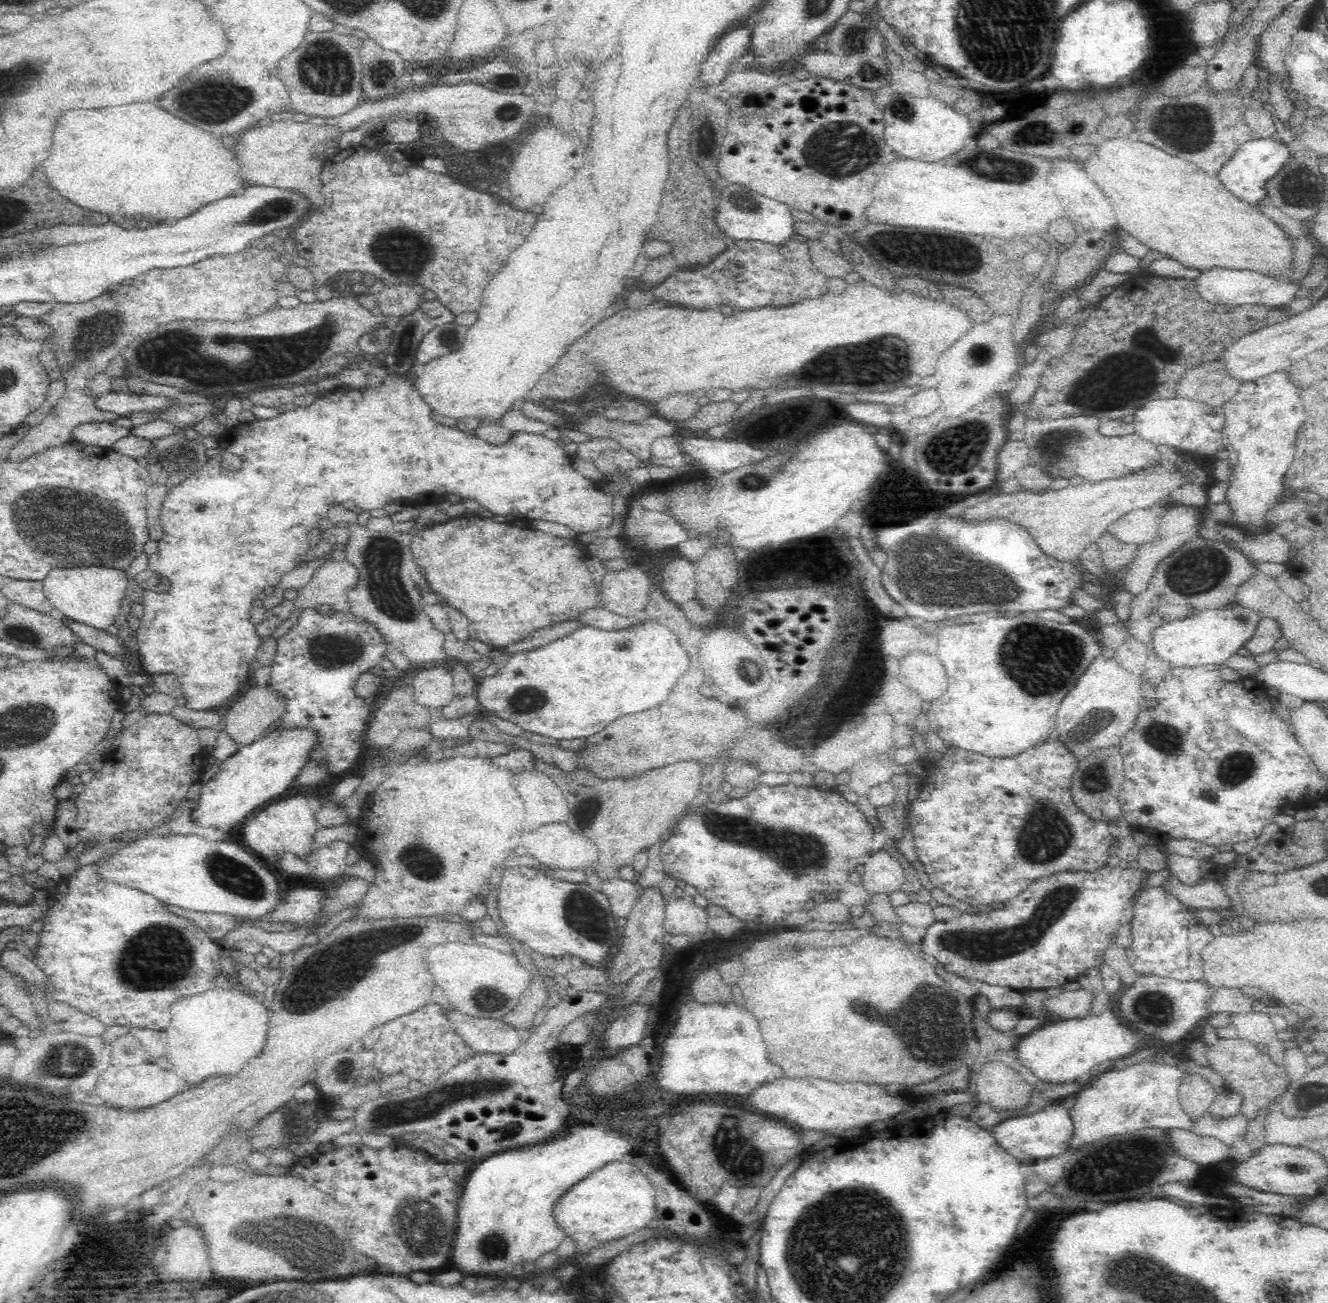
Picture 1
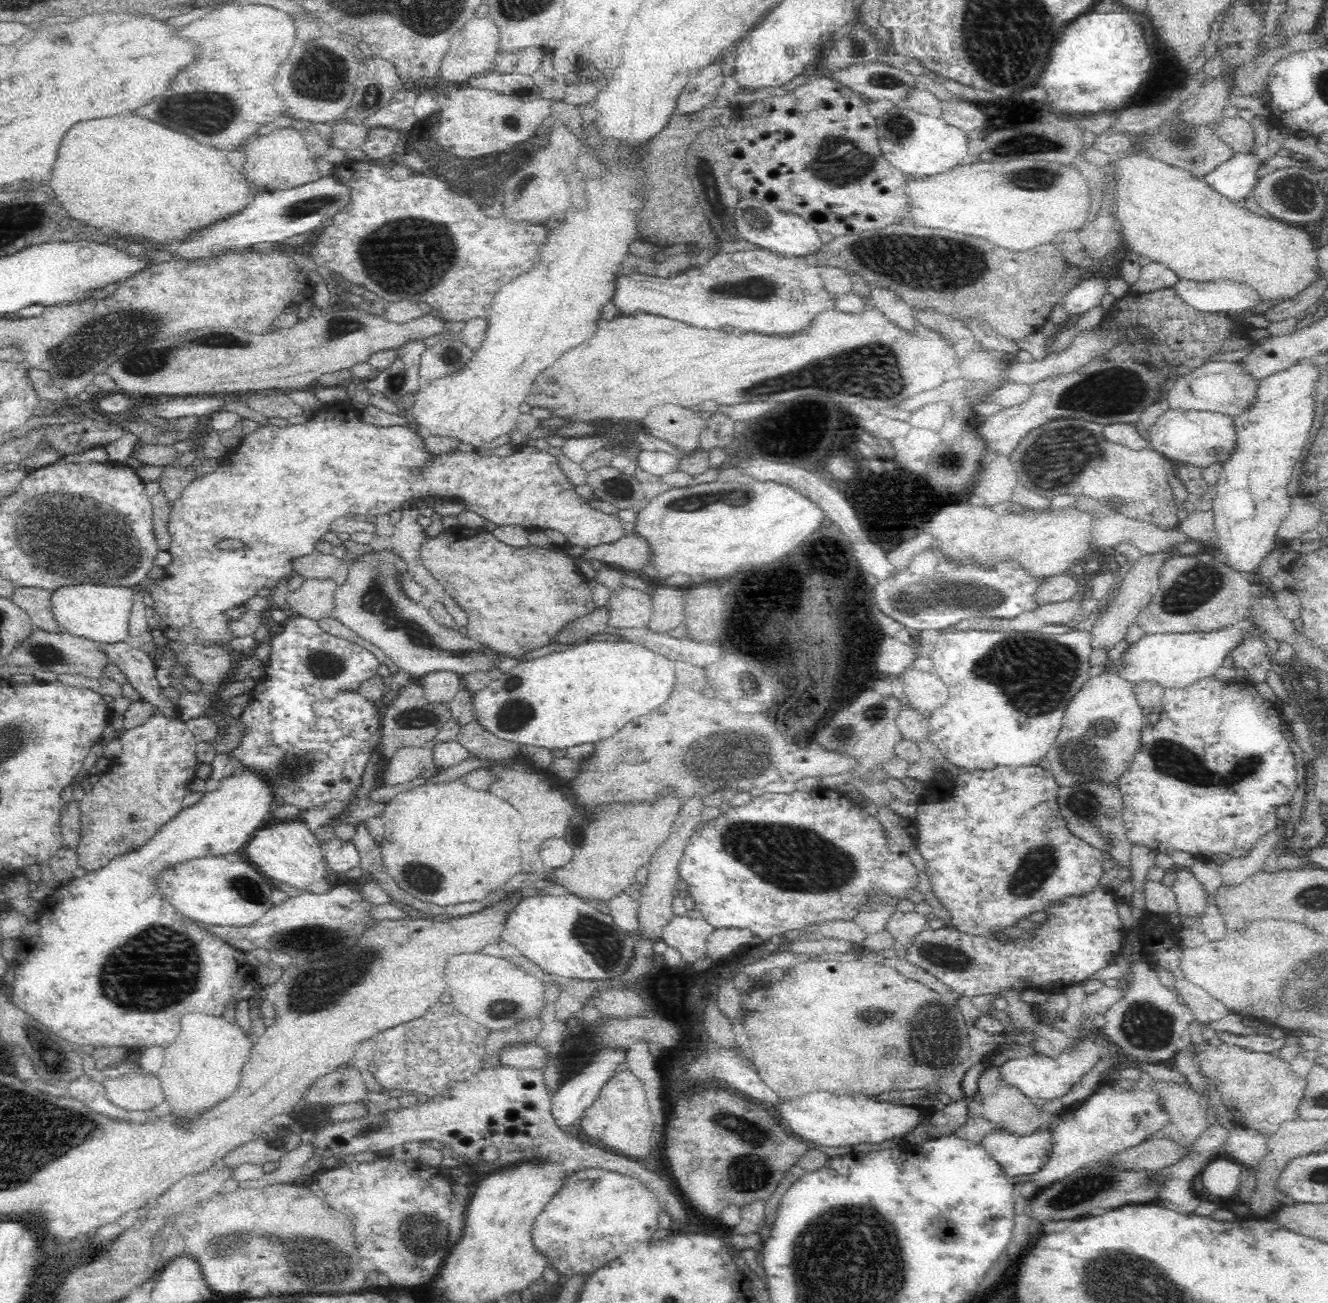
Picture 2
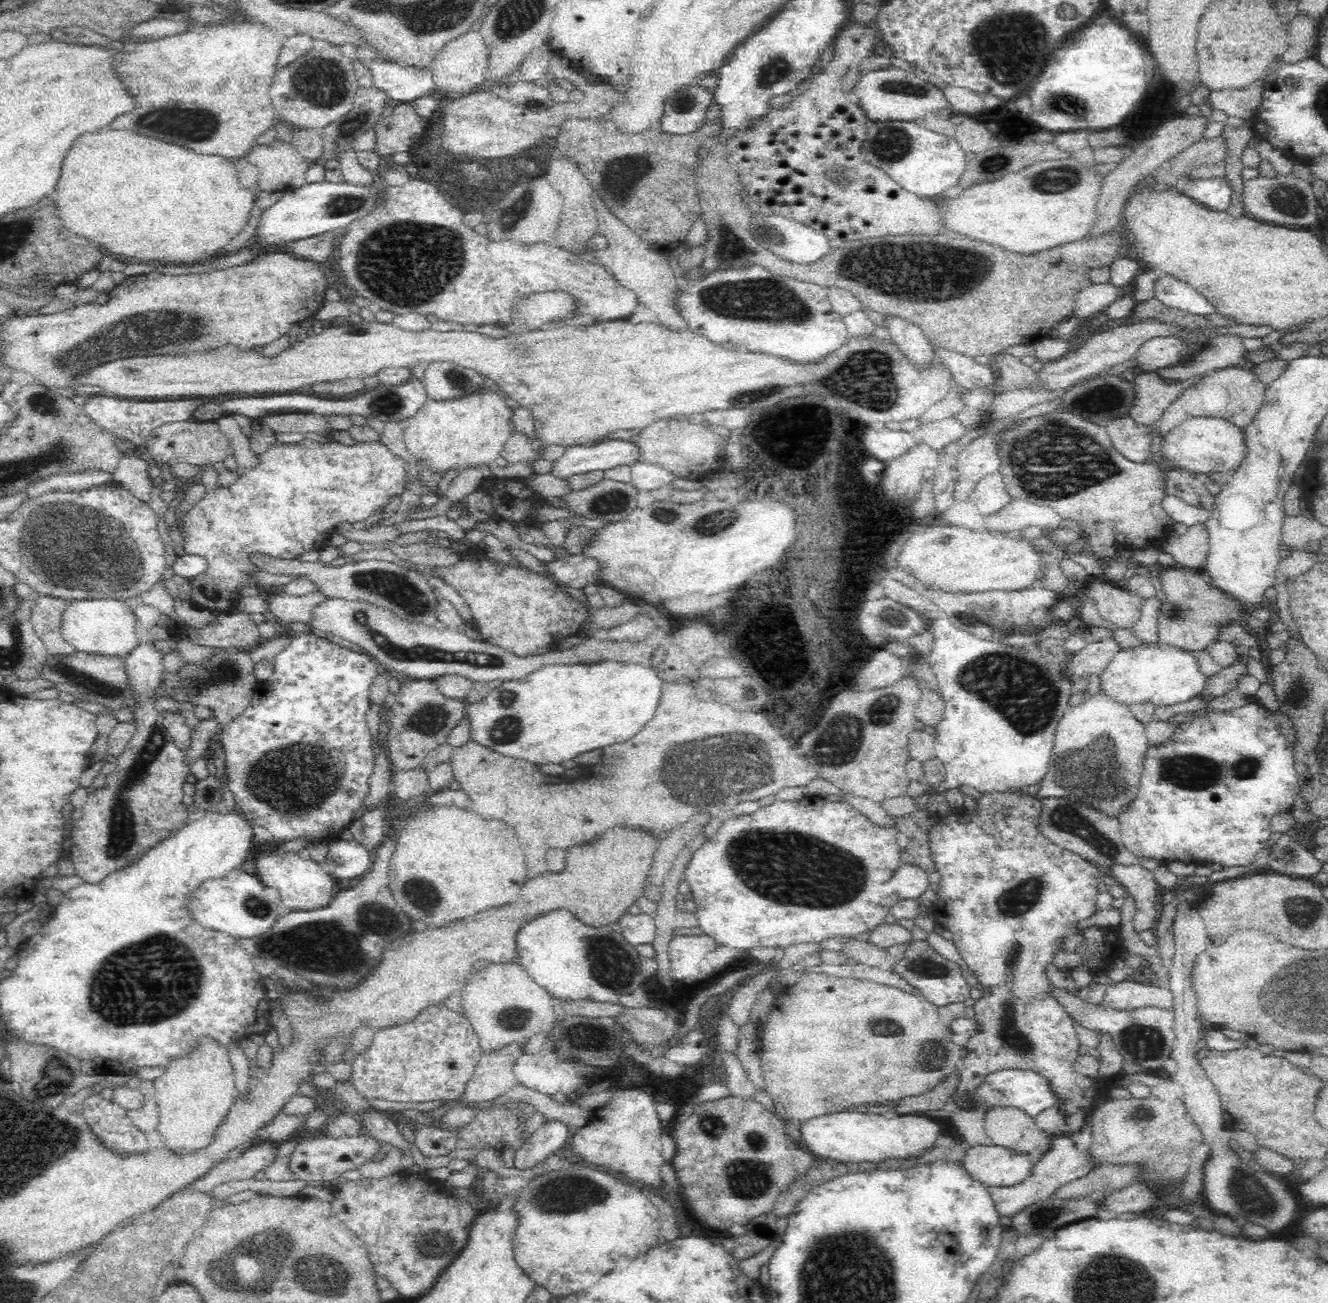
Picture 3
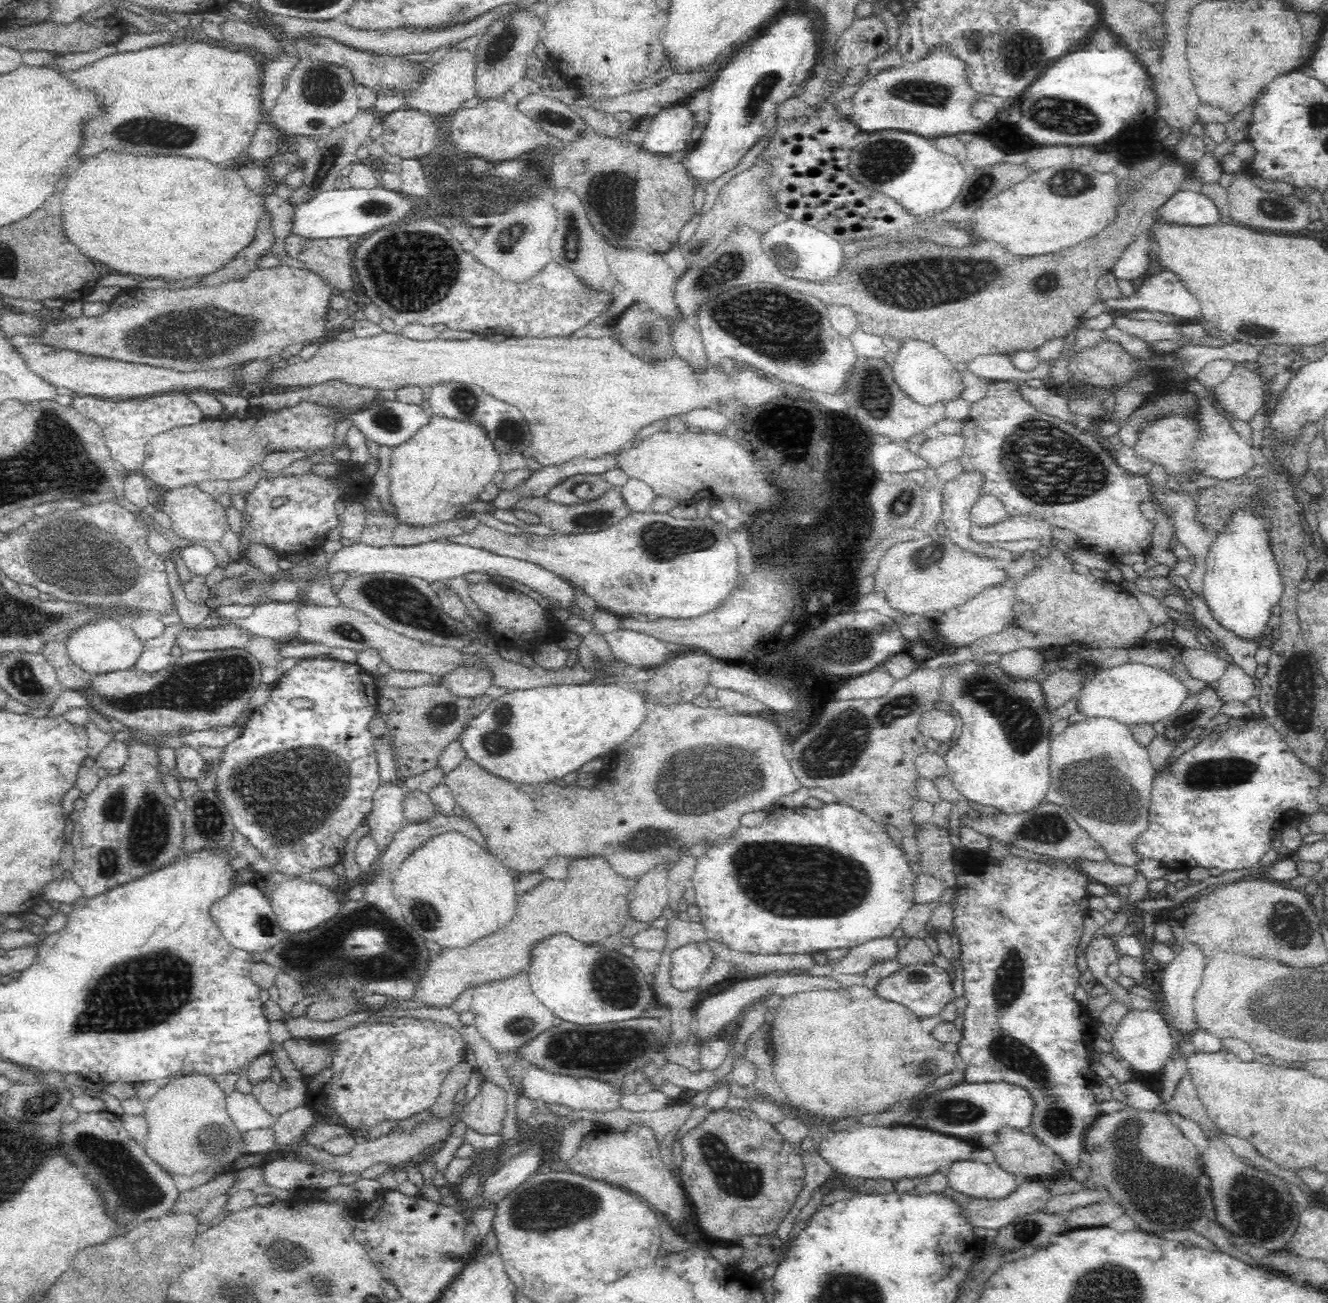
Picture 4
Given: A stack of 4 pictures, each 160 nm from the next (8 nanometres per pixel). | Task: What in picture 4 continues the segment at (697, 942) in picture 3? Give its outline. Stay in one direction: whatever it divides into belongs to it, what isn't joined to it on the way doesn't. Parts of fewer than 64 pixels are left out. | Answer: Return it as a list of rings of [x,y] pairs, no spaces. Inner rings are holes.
[[[706,943],[683,944],[676,947],[671,954],[673,988],[679,991],[698,988],[713,958],[713,952]]]

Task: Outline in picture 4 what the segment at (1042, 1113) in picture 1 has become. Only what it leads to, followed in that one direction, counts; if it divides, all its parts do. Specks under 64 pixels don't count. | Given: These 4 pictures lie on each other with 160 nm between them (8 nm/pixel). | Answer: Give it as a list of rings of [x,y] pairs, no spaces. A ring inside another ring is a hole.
[[[976,1159],[959,1160],[946,1169],[949,1191],[963,1199],[970,1196],[1000,1199],[1014,1192],[1021,1178],[1000,1165],[998,1161],[986,1163]]]

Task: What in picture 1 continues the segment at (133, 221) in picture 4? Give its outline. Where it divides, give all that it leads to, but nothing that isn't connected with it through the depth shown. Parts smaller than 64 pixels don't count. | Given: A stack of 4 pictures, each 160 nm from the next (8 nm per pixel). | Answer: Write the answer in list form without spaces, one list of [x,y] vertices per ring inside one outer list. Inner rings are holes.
[[[132,102],[94,110],[70,108],[56,116],[52,130],[50,156],[42,162],[42,168],[64,198],[90,210],[116,212],[132,216],[134,220],[180,218],[208,200],[218,200],[220,196],[228,196],[228,192],[236,194],[244,188],[236,158],[232,160],[232,152],[226,150],[218,138],[152,102]]]

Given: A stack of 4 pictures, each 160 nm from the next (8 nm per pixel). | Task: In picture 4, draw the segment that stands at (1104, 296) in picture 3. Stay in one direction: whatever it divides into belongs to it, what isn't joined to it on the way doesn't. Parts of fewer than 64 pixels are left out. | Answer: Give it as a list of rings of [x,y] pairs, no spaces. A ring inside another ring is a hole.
[[[1169,270],[1141,281],[1136,292],[1130,296],[1099,298],[1098,301],[1110,309],[1160,311],[1188,319],[1197,319],[1201,315],[1198,299]]]

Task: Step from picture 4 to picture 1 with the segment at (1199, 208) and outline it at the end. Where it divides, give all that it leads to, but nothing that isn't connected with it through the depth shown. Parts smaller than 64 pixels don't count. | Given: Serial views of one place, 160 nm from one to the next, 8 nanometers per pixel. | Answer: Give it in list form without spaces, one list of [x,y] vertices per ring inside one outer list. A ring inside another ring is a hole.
[[[1275,137],[1255,138],[1243,142],[1240,148],[1234,152],[1232,158],[1221,169],[1220,181],[1234,196],[1250,203],[1251,205],[1259,206],[1267,202],[1268,187],[1266,182],[1276,176],[1288,162],[1292,156],[1290,154],[1290,147],[1286,146],[1284,142]]]

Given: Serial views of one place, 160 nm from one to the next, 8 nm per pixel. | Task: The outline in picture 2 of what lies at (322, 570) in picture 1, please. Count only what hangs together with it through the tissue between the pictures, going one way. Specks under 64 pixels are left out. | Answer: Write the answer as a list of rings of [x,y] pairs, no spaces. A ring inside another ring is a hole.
[[[304,578],[296,590],[286,594],[287,606],[295,612],[294,615],[310,617],[315,621],[333,616],[334,594],[338,587],[332,578]]]

